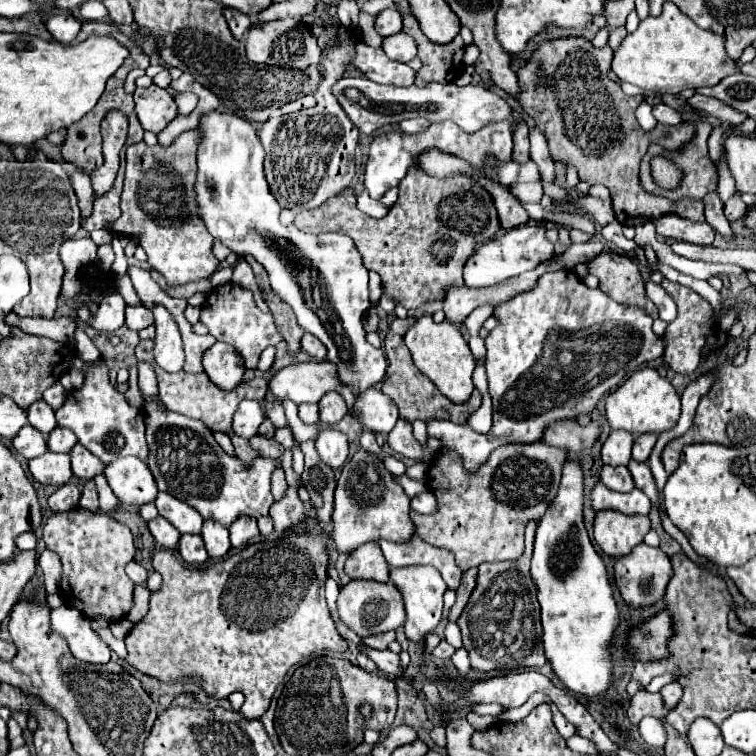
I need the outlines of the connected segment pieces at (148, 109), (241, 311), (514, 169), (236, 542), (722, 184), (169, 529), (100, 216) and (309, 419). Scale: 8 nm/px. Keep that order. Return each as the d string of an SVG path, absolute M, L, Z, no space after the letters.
M154 83L146 89L136 89L134 103L136 115L146 131L160 133L168 125L168 121L176 117L176 103L172 95Z
M226 283L226 285L212 289L212 293L202 305L202 323L218 341L224 341L236 347L236 351L244 359L246 369L256 369L256 363L262 351L268 345L276 345L282 341L282 335L278 333L274 325L272 313L262 313L254 303L252 293L248 289L238 287L236 283Z
M504 161L504 163L494 163L494 169L496 169L496 175L500 179L498 183L504 185L504 187L510 187L512 183L516 183L520 165L514 163L514 161Z
M242 517L242 519L234 521L234 525L230 525L230 543L234 549L244 549L248 545L248 541L258 535L260 535L258 525L250 517Z
M725 152L722 155L722 160L716 165L718 170L719 181L717 185L718 195L723 203L729 200L736 191L735 180L728 168Z
M156 517L154 521L148 523L148 527L150 527L150 533L152 533L152 537L156 539L158 545L162 545L164 549L170 549L170 551L178 549L180 533L164 517Z
M118 175L116 181L114 181L114 187L106 195L102 195L100 199L94 201L94 213L90 215L90 219L82 221L82 229L86 229L90 233L94 229L102 229L106 223L116 221L120 217L122 181L124 181L124 177Z
M303 403L300 406L300 417L306 423L317 423L319 421L318 405Z

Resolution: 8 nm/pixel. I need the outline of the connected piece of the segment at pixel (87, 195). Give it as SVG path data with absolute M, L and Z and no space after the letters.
M74 167L72 173L70 173L70 181L72 181L72 187L76 191L76 197L80 201L80 211L84 217L88 217L92 213L92 185L90 185L90 177L86 177L86 173L80 169L80 167Z

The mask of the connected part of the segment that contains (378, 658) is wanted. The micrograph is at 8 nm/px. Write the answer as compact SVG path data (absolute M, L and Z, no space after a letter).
M360 643L360 645L358 645L358 651L360 651L362 655L366 655L366 657L370 657L370 659L378 665L378 669L380 669L382 673L386 673L388 677L398 677L398 675L400 675L400 669L398 669L400 659L398 659L398 655L392 653L390 649L378 651L378 649L370 649L370 647L366 647L364 643Z

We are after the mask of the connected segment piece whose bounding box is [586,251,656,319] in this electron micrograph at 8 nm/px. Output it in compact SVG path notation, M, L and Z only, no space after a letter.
M602 251L598 257L594 257L586 265L590 265L588 273L600 279L600 289L610 299L622 305L642 307L650 315L654 313L652 319L656 319L656 311L644 293L644 279L640 277L636 263L628 255Z

